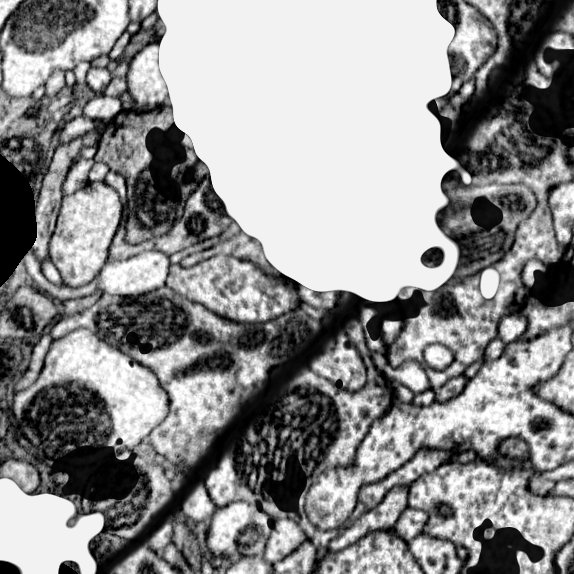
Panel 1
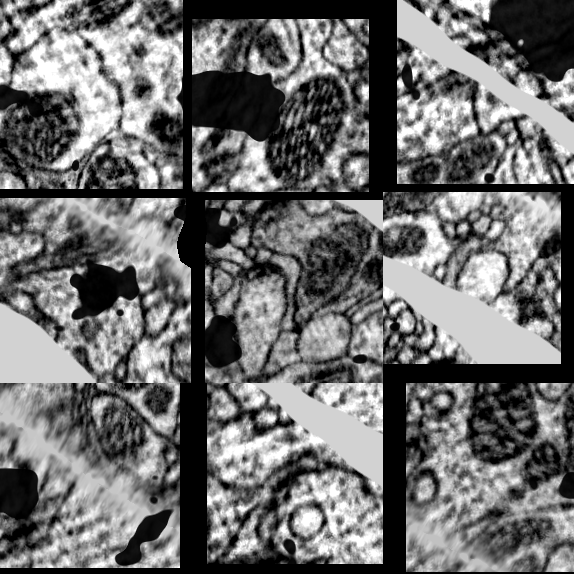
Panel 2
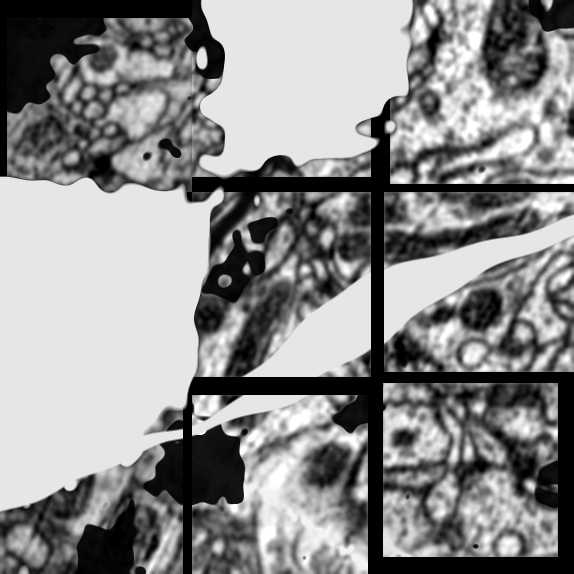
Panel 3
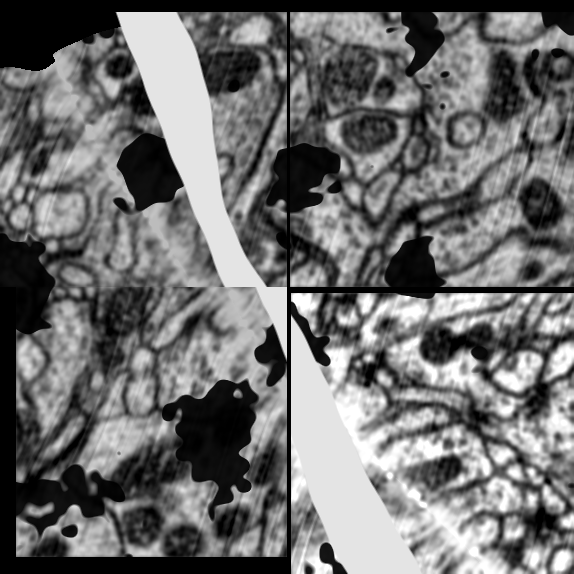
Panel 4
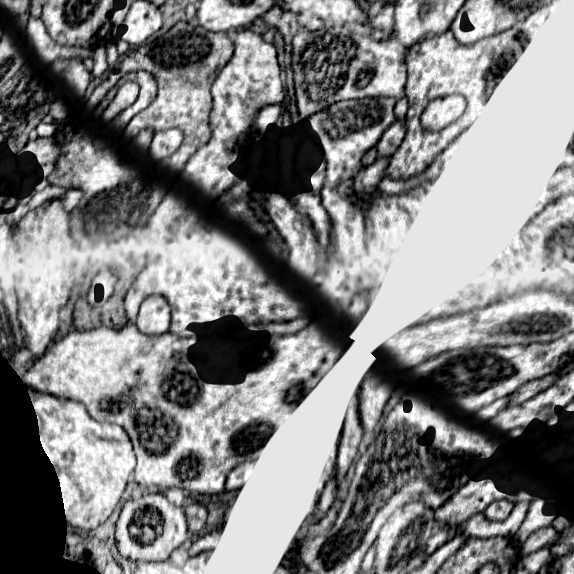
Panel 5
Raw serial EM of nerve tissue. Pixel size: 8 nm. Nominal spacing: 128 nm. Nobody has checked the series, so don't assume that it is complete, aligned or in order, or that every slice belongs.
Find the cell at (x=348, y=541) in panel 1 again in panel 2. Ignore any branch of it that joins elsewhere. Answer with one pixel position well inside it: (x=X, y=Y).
(x=248, y=547)

